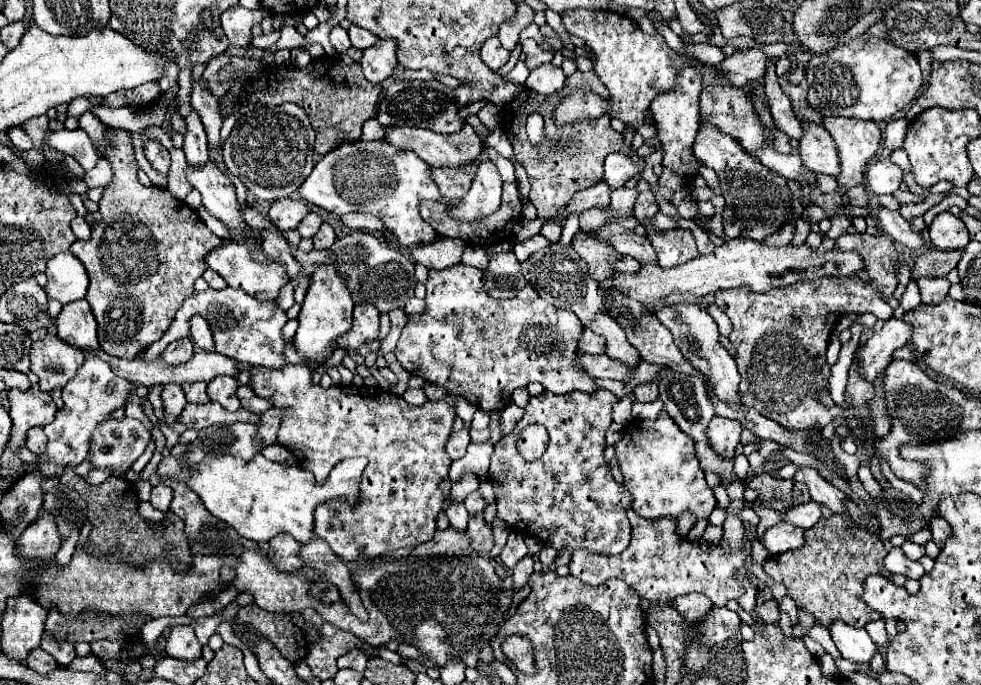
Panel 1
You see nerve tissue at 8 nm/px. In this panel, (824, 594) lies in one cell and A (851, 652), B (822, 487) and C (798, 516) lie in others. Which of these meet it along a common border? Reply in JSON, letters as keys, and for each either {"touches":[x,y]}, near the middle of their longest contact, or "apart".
{"A":{"touches":[845,623]},"B":{"touches":[842,515]},"C":{"touches":[814,523]}}

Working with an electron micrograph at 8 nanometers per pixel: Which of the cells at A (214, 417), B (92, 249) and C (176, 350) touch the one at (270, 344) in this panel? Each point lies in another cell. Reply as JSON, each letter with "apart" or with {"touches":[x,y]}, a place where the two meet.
{"A":"apart","B":{"touches":[169,325]},"C":{"touches":[171,343]}}

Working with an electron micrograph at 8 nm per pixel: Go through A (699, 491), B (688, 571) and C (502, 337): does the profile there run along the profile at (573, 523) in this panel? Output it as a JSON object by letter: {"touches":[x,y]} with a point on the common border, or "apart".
{"A":{"touches":[630,494]},"B":{"touches":[616,553]},"C":{"touches":[570,391]}}

